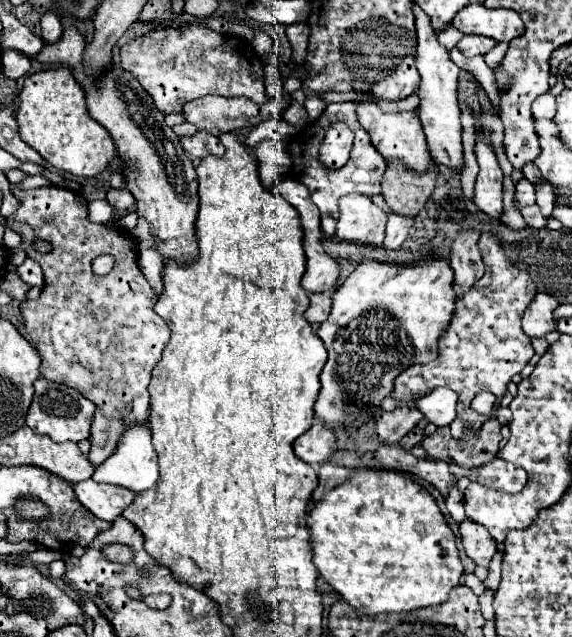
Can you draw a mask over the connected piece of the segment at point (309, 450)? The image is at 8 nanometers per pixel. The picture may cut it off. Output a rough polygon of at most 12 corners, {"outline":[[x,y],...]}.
{"outline":[[315,423],[295,443],[295,455],[319,467],[335,455],[335,435]]}

